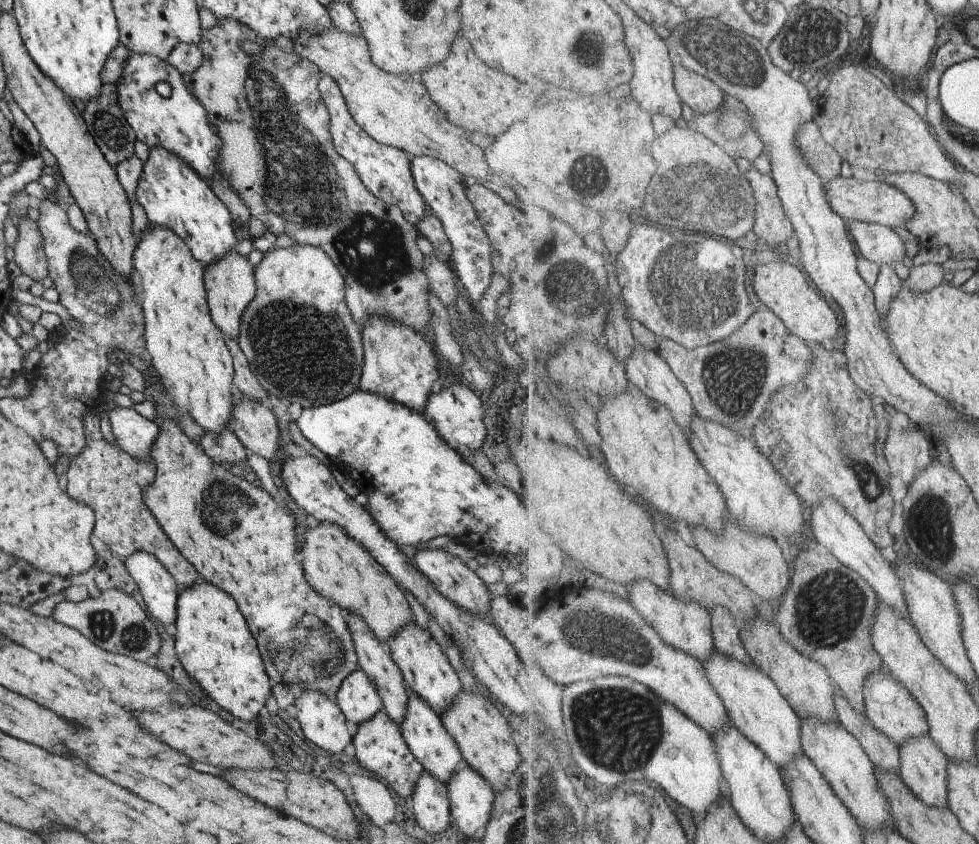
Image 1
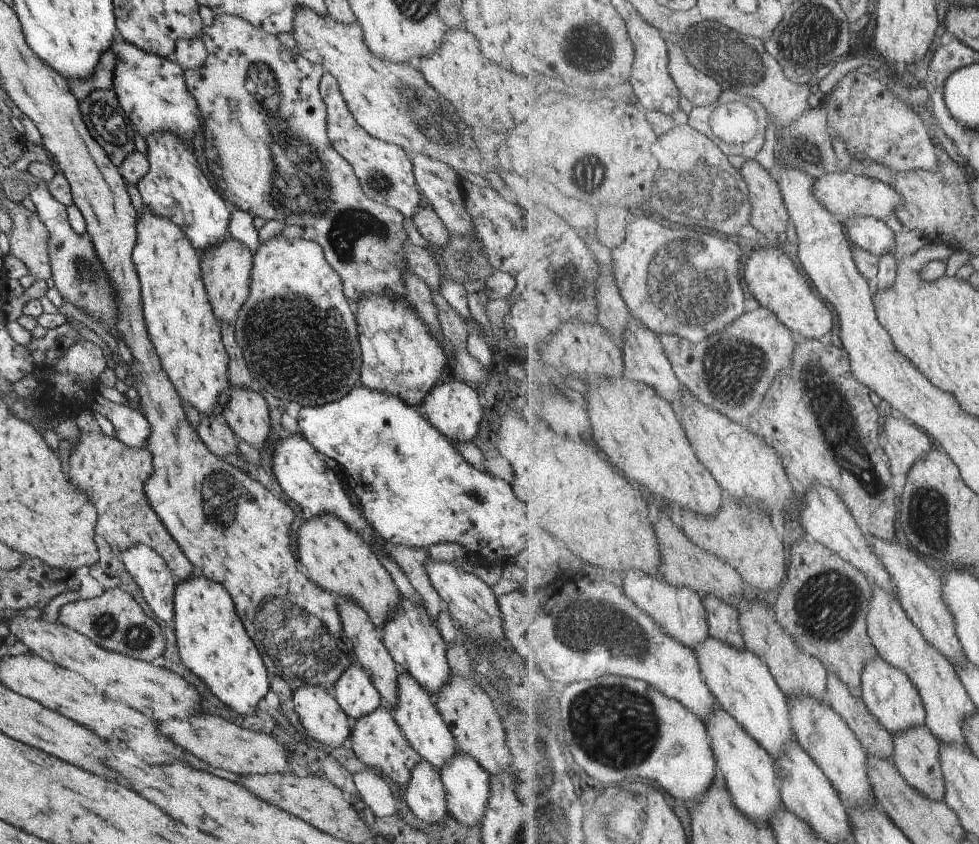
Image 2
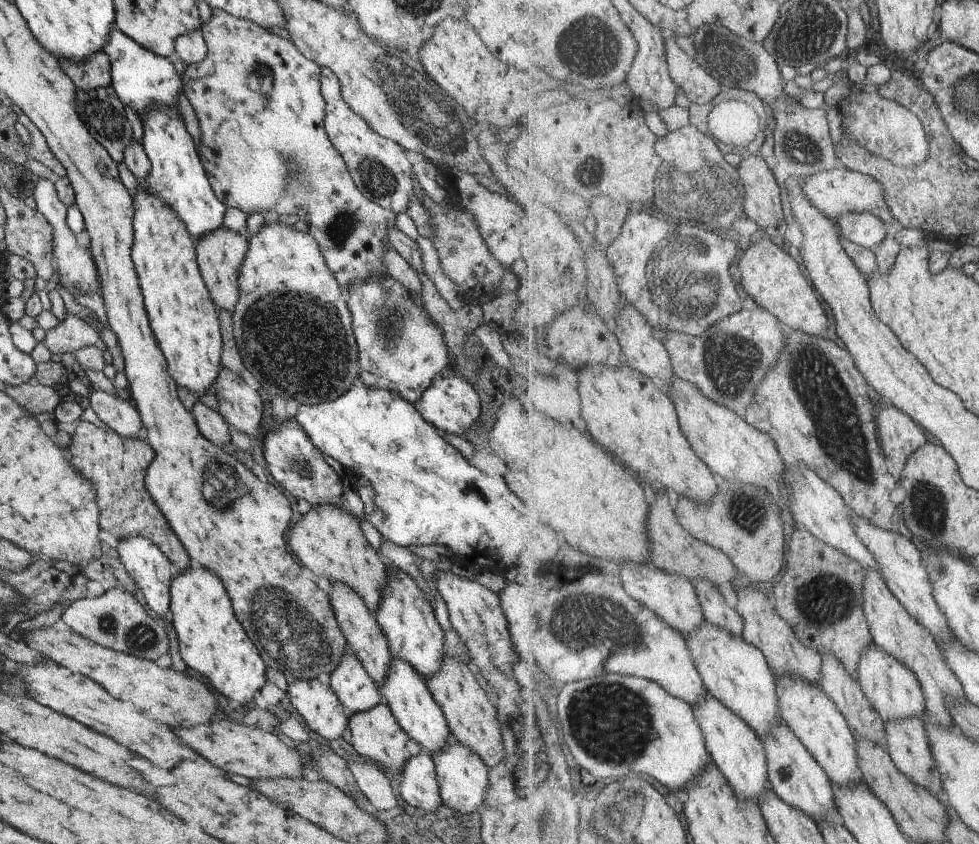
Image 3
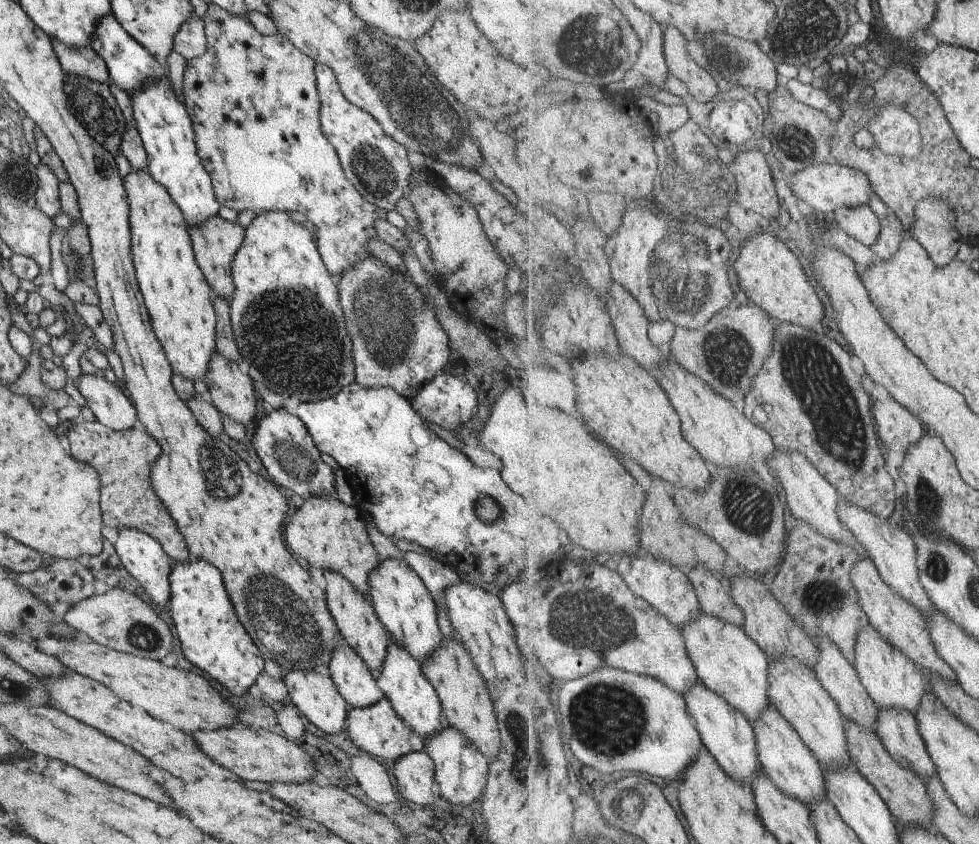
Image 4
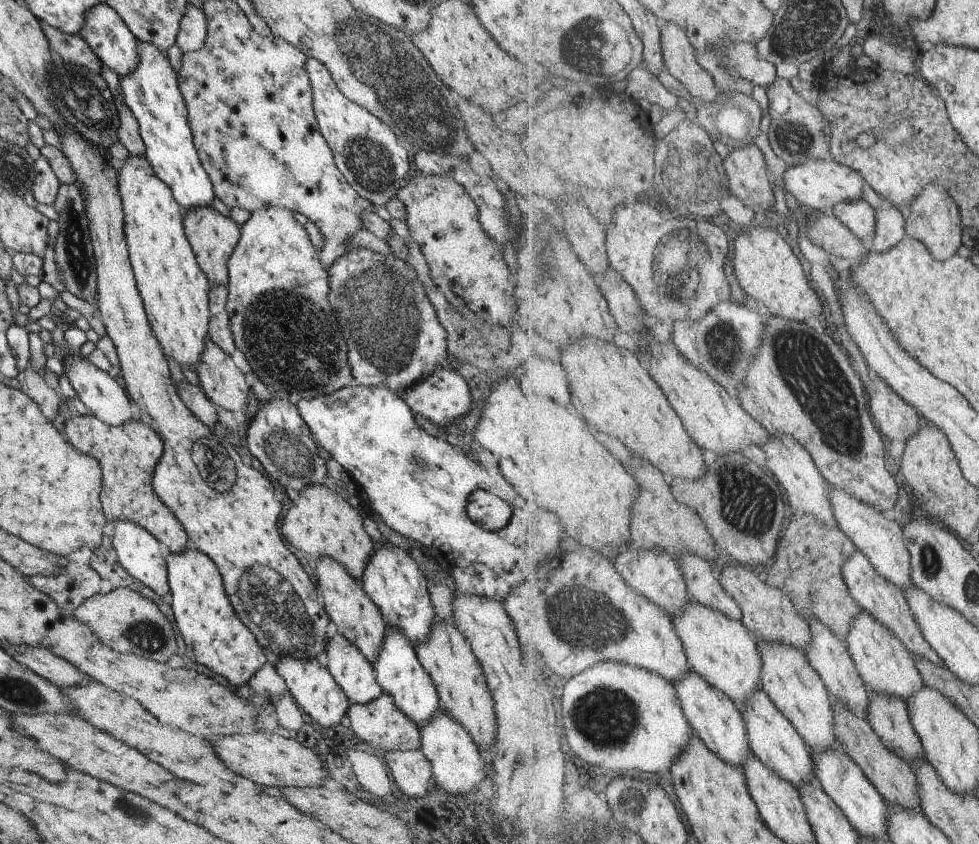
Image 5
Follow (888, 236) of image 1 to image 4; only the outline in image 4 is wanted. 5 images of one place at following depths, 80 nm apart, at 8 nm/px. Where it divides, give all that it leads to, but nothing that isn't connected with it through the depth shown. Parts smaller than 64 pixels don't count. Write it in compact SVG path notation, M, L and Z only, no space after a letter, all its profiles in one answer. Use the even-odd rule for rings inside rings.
M868 205L841 207L835 212L835 220L840 227L868 247L872 246L881 232L880 218Z

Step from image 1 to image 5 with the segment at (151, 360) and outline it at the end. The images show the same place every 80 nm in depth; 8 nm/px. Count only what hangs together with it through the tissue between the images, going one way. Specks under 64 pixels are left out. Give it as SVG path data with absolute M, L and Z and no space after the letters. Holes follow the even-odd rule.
M127 154L122 164L116 165L116 189L123 213L127 256L148 325L165 355L173 358L180 366L193 369L200 357L204 340L207 339L209 318L207 293L211 284L199 268L192 248L185 238L183 210L174 201L170 188L154 175L144 155Z

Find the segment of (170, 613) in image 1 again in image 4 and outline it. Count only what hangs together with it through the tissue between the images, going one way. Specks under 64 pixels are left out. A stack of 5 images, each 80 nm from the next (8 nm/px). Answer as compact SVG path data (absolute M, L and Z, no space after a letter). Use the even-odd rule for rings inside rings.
M123 527L118 530L117 540L113 546L120 563L129 573L132 582L142 586L152 602L158 606L167 607L167 600L170 595L168 576L173 560L163 552L161 545L154 538L140 530Z

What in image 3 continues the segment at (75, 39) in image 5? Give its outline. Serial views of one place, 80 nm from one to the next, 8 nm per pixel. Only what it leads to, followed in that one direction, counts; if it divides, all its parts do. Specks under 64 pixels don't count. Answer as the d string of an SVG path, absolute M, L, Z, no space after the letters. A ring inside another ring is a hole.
M103 51L89 54L84 61L61 59L60 67L74 84L77 91L95 90L110 84L110 64Z

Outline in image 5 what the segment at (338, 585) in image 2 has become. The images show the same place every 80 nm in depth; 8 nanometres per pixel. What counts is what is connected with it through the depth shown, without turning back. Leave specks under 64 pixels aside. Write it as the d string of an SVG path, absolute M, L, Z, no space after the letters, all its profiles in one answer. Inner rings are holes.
M330 484L307 485L298 490L297 500L291 501L283 520L281 535L308 558L329 557L338 562L354 579L361 578L365 563L373 552L373 542L363 530L361 516Z

